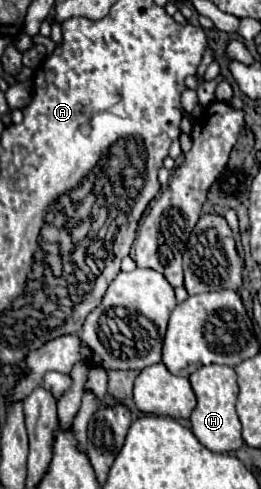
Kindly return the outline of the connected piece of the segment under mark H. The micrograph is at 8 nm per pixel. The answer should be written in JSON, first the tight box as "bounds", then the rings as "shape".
{"bounds":[190,365,244,453],"shape":[[[204,365],[196,373],[190,375],[192,389],[196,393],[198,405],[194,407],[190,415],[190,425],[194,437],[210,451],[216,453],[228,453],[236,451],[244,445],[240,435],[240,419],[236,415],[236,397],[238,397],[238,385],[236,385],[236,371],[226,365]]]}

